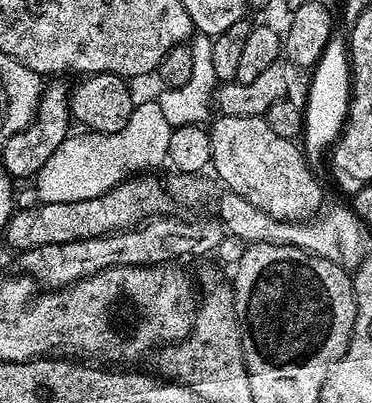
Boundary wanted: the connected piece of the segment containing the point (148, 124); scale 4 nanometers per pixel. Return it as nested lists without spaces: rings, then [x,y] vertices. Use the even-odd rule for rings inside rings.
[[[149,99],[144,105],[136,104],[131,110],[125,127],[116,133],[84,132],[84,137],[69,135],[57,151],[45,159],[45,167],[35,174],[33,184],[39,192],[40,202],[77,203],[81,199],[97,199],[112,185],[128,180],[130,175],[142,171],[151,171],[167,161],[169,135],[172,127],[164,118],[164,113],[155,99]]]

